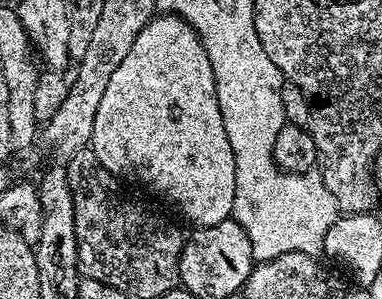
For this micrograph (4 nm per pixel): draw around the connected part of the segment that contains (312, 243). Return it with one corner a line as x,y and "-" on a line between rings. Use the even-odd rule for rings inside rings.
259,34
253,36
253,52
261,52
261,60
253,60
253,68
221,68
221,60
211,60
223,126
227,126
227,138
231,138
231,150
235,154
235,202
232,219
243,226
251,242
254,261
273,260
288,251
306,252
307,255
316,257
325,247
327,230
331,230
336,222
339,209
320,172
284,172
273,161
275,140
279,130
287,122
281,97
283,77
275,62
271,62
267,50
263,50

